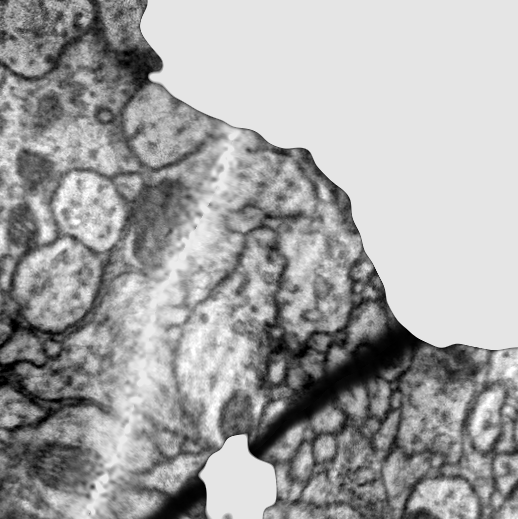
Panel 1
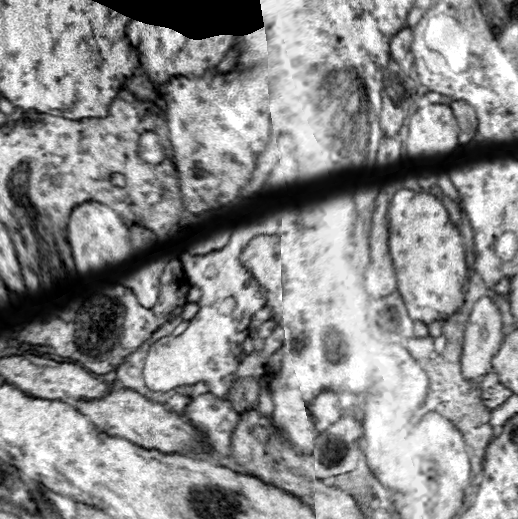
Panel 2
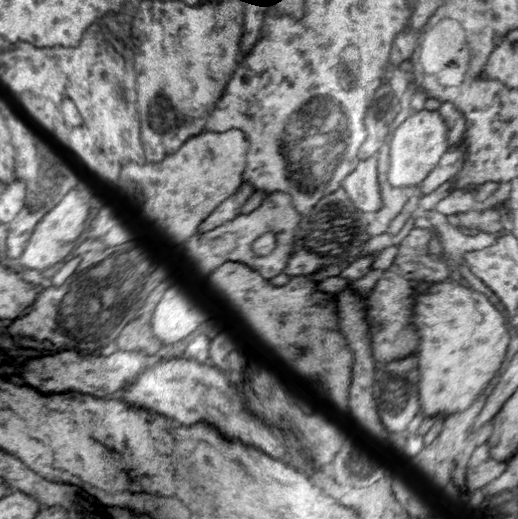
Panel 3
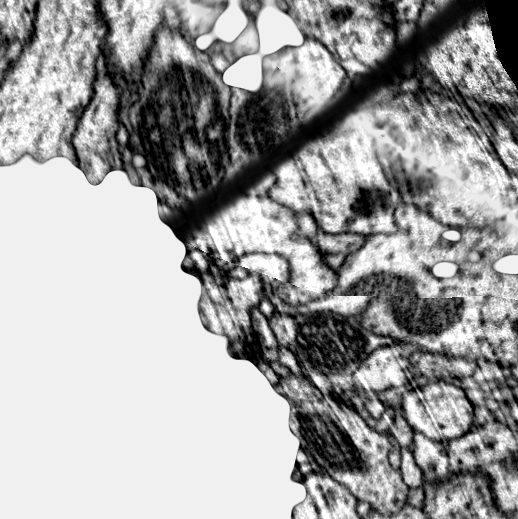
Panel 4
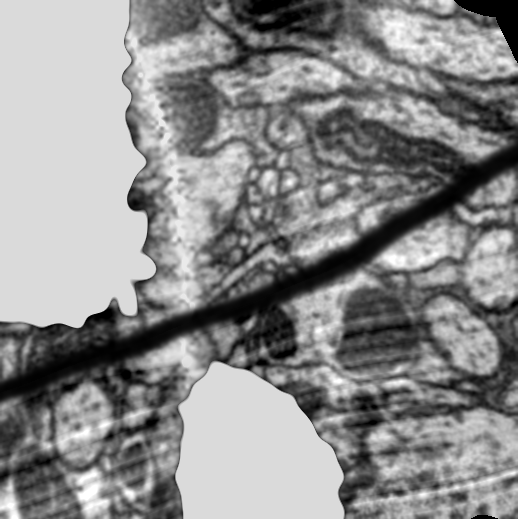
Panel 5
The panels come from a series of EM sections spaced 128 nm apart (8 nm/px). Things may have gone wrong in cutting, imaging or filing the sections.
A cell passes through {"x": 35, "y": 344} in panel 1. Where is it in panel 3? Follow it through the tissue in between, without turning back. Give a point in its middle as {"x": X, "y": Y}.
{"x": 3, "y": 295}

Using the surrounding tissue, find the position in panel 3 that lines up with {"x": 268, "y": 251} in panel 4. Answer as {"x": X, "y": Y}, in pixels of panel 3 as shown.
{"x": 236, "y": 240}

